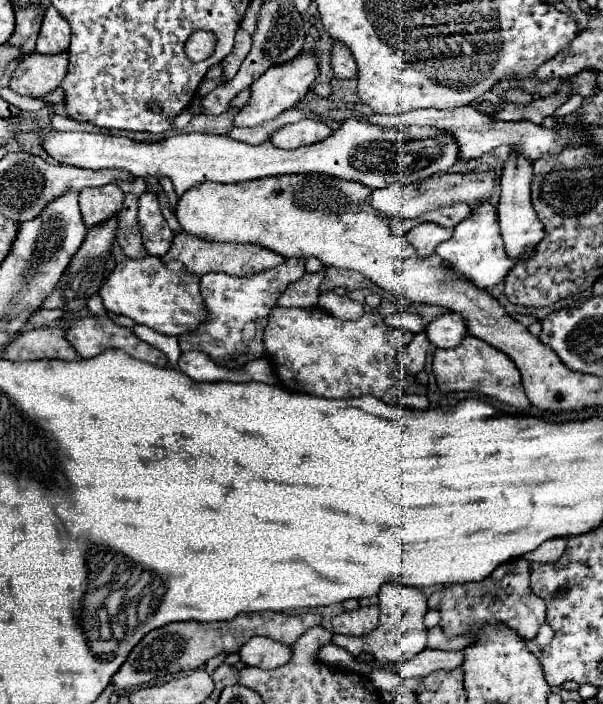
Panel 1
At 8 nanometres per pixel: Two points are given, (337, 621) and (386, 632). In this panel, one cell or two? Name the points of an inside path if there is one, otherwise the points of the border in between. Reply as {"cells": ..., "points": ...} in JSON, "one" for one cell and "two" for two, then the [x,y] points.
{"cells":"two","points":[[333,634],[360,637],[368,635],[370,632],[373,632],[380,625],[381,610],[379,605]]}

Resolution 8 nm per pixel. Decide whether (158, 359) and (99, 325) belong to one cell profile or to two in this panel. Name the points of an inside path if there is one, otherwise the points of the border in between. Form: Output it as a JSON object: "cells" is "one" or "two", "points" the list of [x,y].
{"cells":"one","points":[[111,342],[99,330]]}

